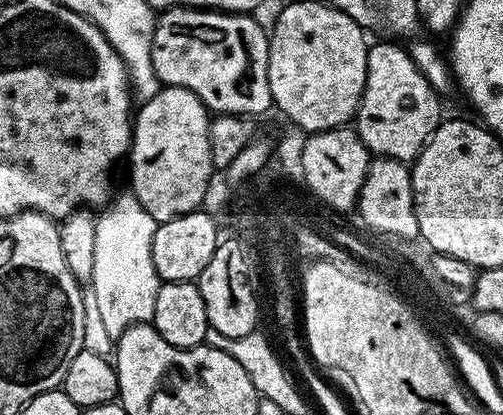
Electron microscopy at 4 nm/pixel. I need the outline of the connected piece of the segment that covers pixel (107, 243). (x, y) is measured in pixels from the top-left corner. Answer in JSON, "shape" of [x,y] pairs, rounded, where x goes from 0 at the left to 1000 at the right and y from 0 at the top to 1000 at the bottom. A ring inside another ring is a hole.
{"shape":[[[260,463],[231,477],[233,470],[191,518],[189,655],[181,682],[199,766],[225,819],[268,781],[302,778],[308,713],[322,684],[300,627],[300,578],[308,578],[316,537]]]}

